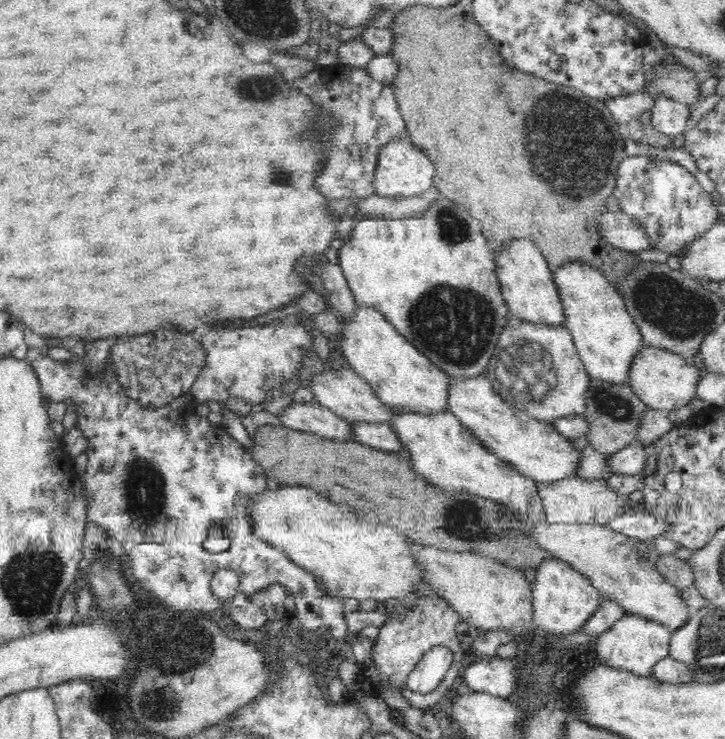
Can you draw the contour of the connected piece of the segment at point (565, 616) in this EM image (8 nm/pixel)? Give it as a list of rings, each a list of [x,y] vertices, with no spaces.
[[[554,559],[545,561],[536,571],[532,584],[534,594],[535,623],[542,633],[566,635],[581,632],[584,624],[588,623],[598,611],[601,604],[601,594],[589,582],[589,578],[580,574],[568,563]]]

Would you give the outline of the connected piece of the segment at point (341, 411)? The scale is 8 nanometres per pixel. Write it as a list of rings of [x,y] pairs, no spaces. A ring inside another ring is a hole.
[[[329,368],[324,374],[314,376],[309,389],[318,404],[328,407],[336,415],[352,422],[367,422],[368,424],[389,424],[394,420],[390,407],[382,402],[374,387],[368,384],[354,369],[335,370]]]

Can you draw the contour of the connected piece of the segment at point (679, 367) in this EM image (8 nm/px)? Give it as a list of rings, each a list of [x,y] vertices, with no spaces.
[[[647,347],[638,352],[630,368],[630,382],[638,397],[651,409],[668,412],[688,406],[690,400],[698,398],[698,382],[702,378],[702,370],[678,353],[658,348]]]

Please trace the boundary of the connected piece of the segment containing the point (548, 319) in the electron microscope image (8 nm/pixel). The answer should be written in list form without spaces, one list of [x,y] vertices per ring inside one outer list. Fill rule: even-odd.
[[[520,239],[504,244],[504,248],[498,253],[500,253],[500,256],[496,256],[498,279],[510,316],[536,325],[566,324],[566,311],[554,279],[554,271],[551,270],[550,263],[542,255],[542,251],[528,239]]]

